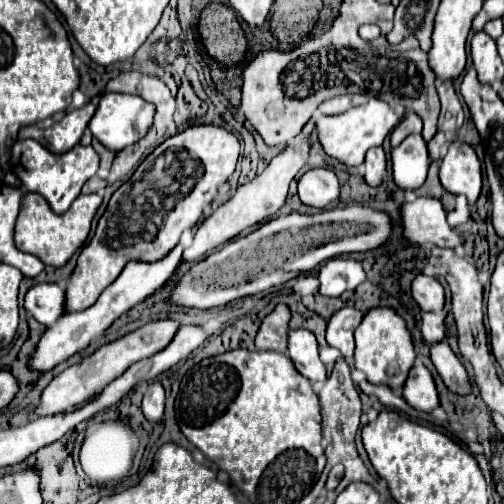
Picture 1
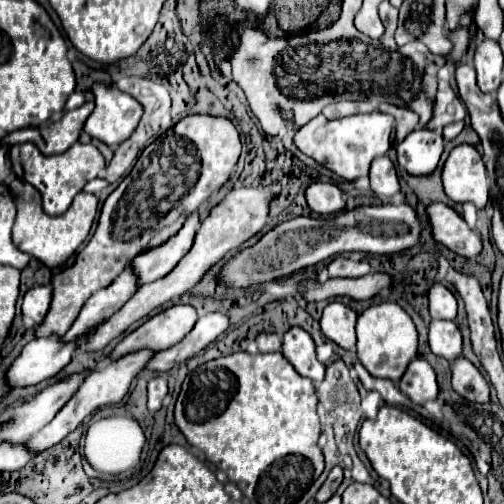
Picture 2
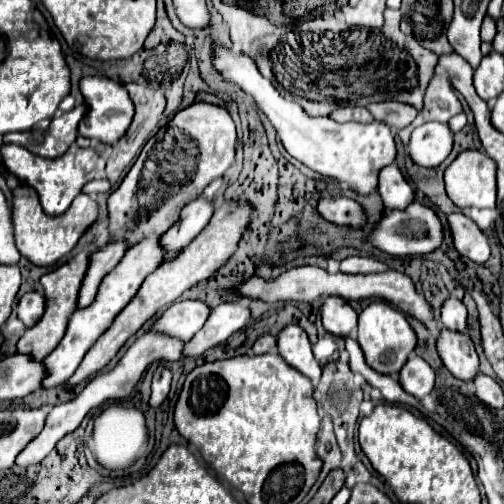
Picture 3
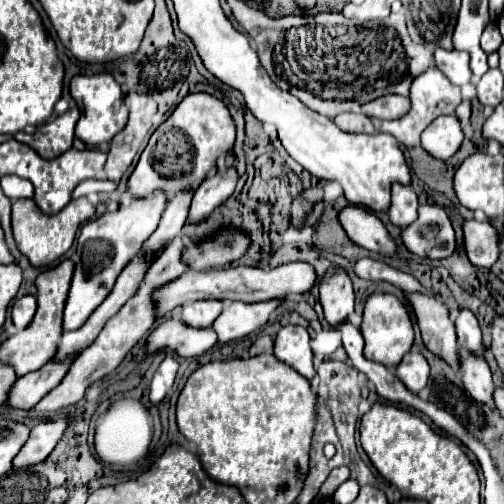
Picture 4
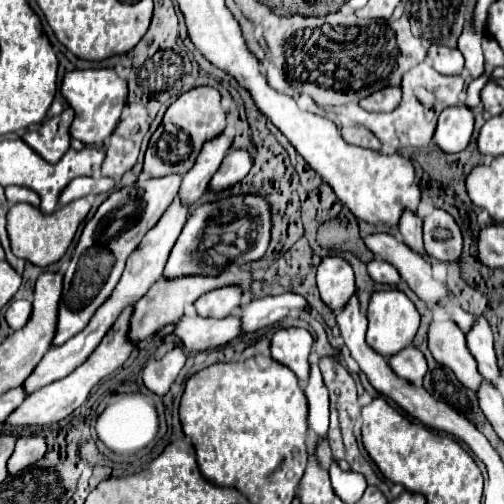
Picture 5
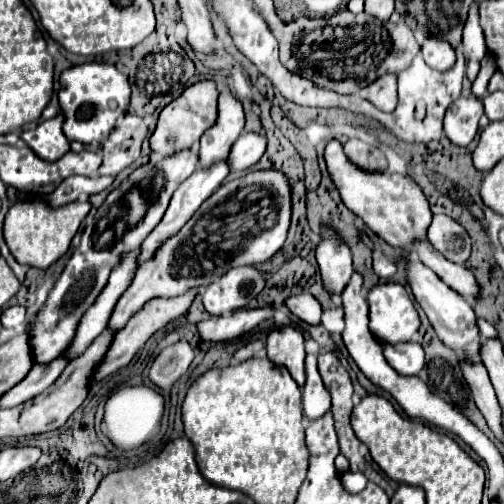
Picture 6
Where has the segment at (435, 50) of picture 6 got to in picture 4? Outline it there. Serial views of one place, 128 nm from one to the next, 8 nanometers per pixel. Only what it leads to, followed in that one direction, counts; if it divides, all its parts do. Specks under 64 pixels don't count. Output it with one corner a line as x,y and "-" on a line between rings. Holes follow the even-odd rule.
438,48
434,52
434,62
448,76
448,80
452,84
456,84
456,86
466,86
470,82
470,78
472,78
468,52

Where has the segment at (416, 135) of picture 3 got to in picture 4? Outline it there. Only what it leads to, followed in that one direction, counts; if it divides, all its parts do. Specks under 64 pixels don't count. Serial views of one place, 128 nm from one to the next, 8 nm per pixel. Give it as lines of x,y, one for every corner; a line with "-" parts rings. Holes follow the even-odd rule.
440,116
422,132
422,148
436,160
448,160
462,142
464,134
456,116

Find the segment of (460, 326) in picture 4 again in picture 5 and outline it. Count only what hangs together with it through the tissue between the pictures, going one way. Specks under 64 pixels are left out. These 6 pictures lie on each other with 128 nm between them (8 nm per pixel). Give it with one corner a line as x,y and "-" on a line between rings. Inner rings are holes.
476,316
474,326
466,332
466,346
470,354
476,358
478,372
488,382
494,384
498,378
498,364
496,364
494,344
492,344
492,330
484,316

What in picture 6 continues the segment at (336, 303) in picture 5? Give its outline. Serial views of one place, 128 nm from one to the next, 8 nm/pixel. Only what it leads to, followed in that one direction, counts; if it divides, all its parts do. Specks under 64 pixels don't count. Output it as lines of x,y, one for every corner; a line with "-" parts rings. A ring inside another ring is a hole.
322,228
322,240
316,248
316,260
320,264
322,284
330,296
342,294
346,284
350,282
352,270
352,254
346,244
338,238
338,234
330,228

